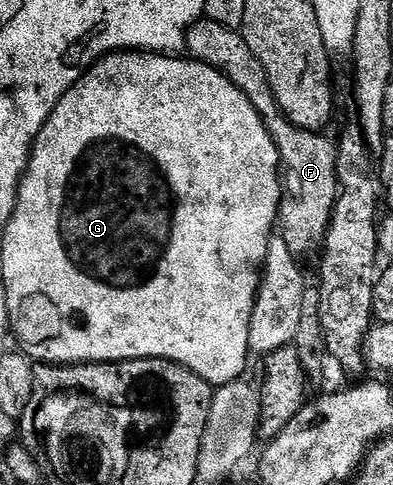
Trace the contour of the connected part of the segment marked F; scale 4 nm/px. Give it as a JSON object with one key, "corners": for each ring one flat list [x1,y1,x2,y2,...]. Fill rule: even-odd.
{"corners":[[203,17,186,30,186,51,189,58,198,59,228,77,228,81,232,81,232,85,252,101,278,150,282,181,282,200,278,206,281,222,298,222,302,230,298,235,300,242,314,243,317,239,319,242,330,226,330,213,338,196,338,149,335,140,325,139,325,134,316,131,302,131,288,121,272,93,260,61,256,61,256,53,248,49,238,31,216,25,216,21]]}

